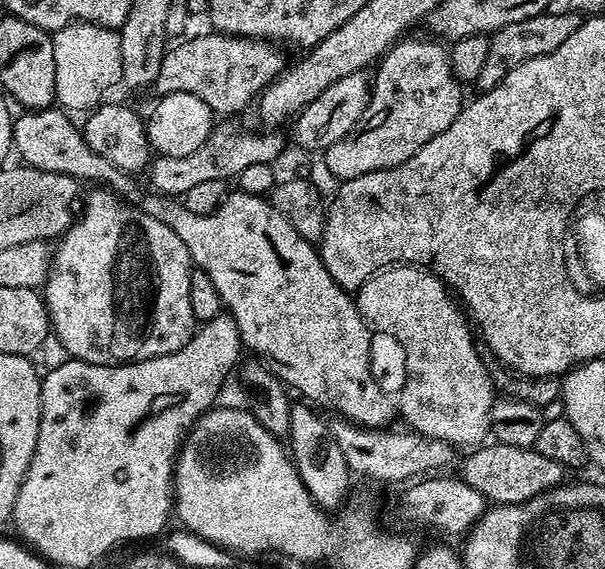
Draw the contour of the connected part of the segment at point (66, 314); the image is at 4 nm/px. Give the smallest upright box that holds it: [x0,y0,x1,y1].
[43,187,195,365]

